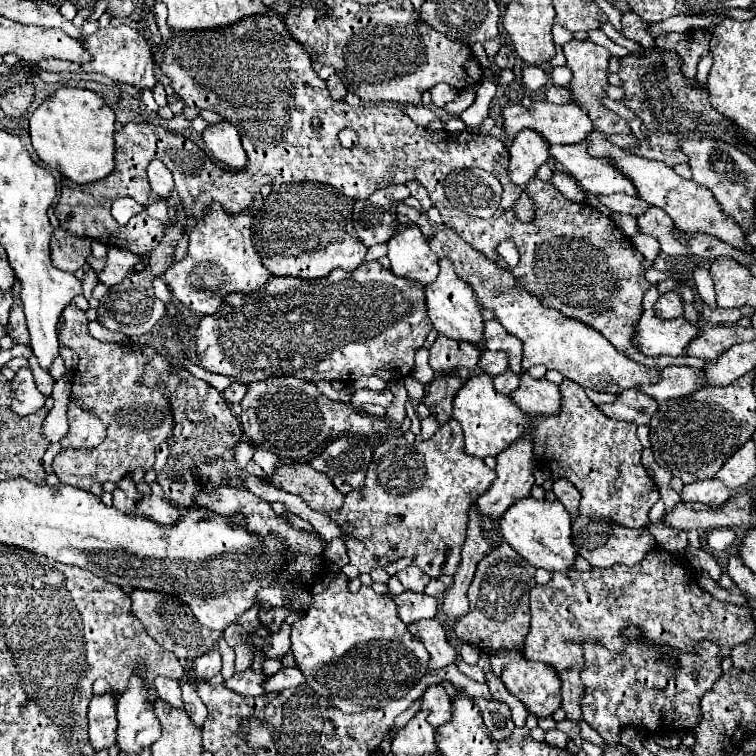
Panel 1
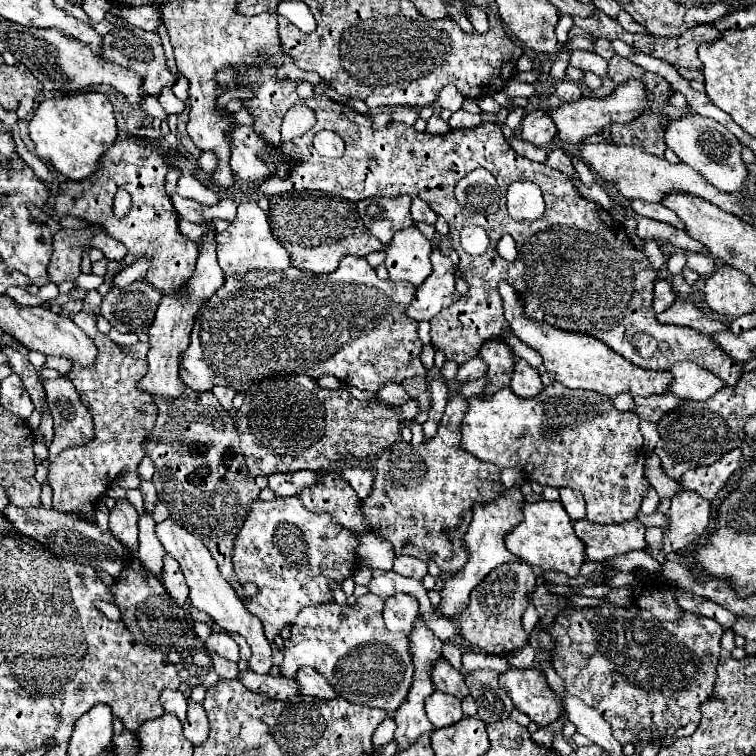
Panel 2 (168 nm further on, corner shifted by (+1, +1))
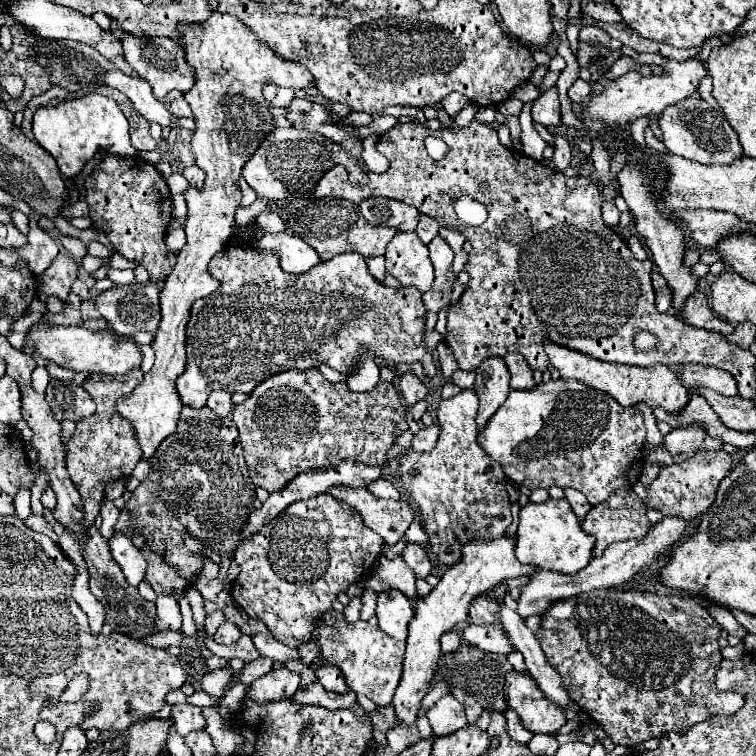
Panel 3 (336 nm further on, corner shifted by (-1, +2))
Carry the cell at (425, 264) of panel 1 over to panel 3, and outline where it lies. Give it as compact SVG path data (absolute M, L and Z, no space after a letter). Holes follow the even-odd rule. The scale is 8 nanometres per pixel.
M397 232L385 252L387 272L401 282L401 286L415 286L421 292L433 284L433 266L429 248L415 232Z

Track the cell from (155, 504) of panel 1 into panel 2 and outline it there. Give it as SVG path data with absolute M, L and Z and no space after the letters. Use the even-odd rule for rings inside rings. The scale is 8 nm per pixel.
M171 517L167 521L163 521L163 523L159 523L155 527L155 531L157 531L157 537L161 539L165 551L171 553L179 561L179 565L181 565L181 571L183 571L183 575L187 579L187 585L189 585L189 601L191 601L191 605L195 605L199 611L205 611L223 631L237 633L237 635L241 635L249 643L251 653L253 653L251 659L247 661L247 669L249 671L269 673L269 669L273 665L273 649L271 649L271 643L263 635L261 621L245 611L245 605L239 599L239 595L233 591L233 587L219 573L217 561L211 557L209 549L193 533L185 531Z

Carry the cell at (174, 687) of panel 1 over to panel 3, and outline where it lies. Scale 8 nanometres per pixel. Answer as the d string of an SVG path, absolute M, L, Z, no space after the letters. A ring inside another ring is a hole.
M187 702L173 704L171 706L171 718L175 722L177 734L181 734L181 736L187 736L193 730L205 728L205 718L201 714L201 708L187 704Z

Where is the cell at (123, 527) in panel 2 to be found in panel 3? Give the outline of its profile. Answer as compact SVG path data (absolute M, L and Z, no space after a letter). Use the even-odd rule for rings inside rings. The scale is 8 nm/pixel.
M113 534L109 544L111 544L111 554L115 562L121 566L127 582L131 586L137 586L145 578L145 570L147 570L147 562L143 554L139 554L139 548L135 548L133 542L123 534Z

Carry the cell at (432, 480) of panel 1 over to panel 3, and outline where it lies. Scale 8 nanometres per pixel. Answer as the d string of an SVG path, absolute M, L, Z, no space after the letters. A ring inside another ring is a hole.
M461 390L457 396L443 400L437 408L437 422L441 426L439 440L431 452L405 452L399 456L401 468L401 486L409 498L413 510L419 512L421 526L431 542L431 552L439 558L441 564L453 566L461 558L461 546L471 538L491 538L501 536L507 526L511 524L511 510L509 510L509 496L505 490L505 474L503 468L491 460L477 442L477 394L473 390Z

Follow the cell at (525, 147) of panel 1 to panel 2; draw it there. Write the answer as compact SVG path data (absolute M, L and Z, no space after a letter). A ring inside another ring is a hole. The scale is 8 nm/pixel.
M533 109L521 121L521 139L539 147L547 147L555 137L557 127L547 111Z

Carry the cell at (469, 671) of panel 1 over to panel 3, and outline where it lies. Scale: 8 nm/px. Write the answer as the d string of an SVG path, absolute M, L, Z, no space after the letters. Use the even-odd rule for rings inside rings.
M451 630L451 632L441 636L441 650L443 650L443 654L453 654L459 644L461 644L461 638L459 638L459 634L455 630Z

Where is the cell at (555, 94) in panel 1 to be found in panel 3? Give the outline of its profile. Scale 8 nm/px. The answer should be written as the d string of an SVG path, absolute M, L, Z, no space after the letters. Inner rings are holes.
M575 80L575 82L571 84L571 88L569 88L569 98L571 98L573 102L577 102L577 104L585 104L585 102L591 98L591 92L593 92L593 88L591 88L589 82Z

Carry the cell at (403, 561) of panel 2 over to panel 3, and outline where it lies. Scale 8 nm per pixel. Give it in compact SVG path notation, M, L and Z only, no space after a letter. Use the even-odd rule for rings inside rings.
M407 544L407 548L403 550L403 560L407 562L407 566L415 572L417 578L425 578L429 572L431 572L431 562L429 562L429 556L427 552L417 546L417 544Z

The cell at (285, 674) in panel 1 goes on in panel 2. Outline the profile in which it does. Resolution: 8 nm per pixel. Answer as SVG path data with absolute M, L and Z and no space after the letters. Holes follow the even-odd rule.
M301 667L301 671L295 675L295 679L297 679L297 683L301 683L301 695L311 695L311 697L321 697L321 699L337 697L335 689L313 667Z

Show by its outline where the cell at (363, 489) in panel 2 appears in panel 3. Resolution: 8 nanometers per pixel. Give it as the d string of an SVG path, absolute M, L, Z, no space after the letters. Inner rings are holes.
M379 480L379 482L371 482L371 486L367 486L367 492L373 494L375 498L399 498L399 492L385 480Z

